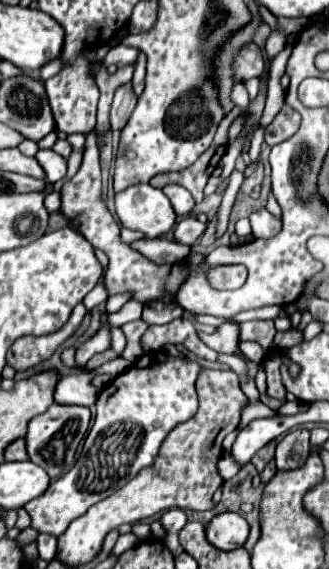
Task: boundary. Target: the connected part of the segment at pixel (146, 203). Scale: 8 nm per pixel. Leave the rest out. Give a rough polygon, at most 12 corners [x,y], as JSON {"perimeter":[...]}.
{"perimeter":[[149,183],[117,193],[123,227],[161,237],[177,221]]}

